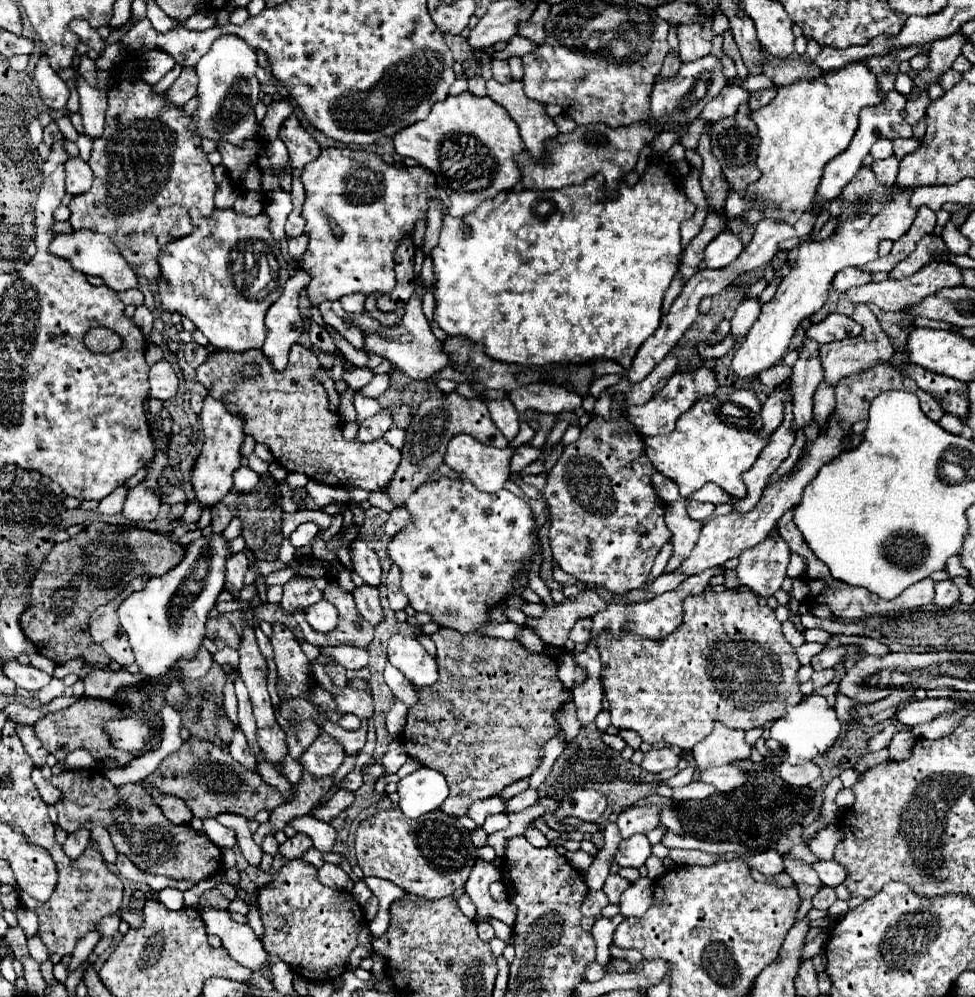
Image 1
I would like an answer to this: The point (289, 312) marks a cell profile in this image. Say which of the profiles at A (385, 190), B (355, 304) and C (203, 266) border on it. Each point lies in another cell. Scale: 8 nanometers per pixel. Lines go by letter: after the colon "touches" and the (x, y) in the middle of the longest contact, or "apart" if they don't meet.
A: touches (309, 277)
B: apart
C: touches (271, 306)

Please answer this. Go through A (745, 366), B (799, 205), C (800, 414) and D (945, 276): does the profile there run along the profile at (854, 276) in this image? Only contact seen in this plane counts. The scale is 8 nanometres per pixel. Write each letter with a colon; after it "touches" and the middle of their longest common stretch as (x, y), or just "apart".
A: touches (841, 270)
B: apart
C: apart
D: touches (858, 285)

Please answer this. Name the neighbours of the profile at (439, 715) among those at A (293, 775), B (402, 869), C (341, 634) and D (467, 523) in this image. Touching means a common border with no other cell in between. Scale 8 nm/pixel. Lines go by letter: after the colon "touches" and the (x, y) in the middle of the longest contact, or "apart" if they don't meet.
A: apart
B: touches (448, 814)
C: apart
D: touches (459, 630)

